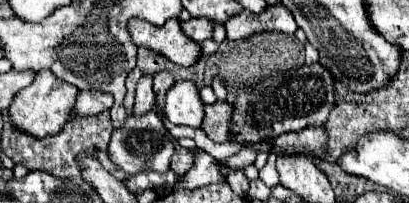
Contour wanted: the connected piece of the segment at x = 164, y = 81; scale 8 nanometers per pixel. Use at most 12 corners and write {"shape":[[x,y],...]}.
{"shape":[[168,71],[154,77],[156,103],[162,105],[166,91],[174,85]]}

